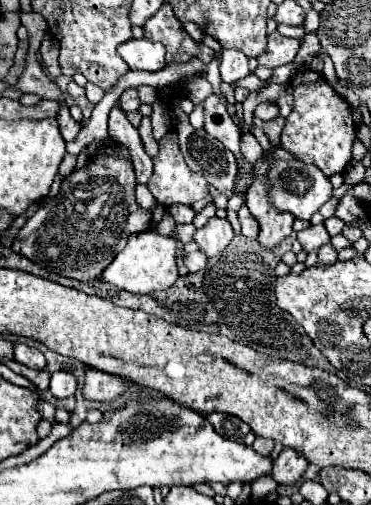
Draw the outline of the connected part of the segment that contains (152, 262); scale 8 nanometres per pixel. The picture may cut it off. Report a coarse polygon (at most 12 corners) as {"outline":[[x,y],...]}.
{"outline":[[136,233],[100,279],[130,293],[178,279],[178,245]]}

